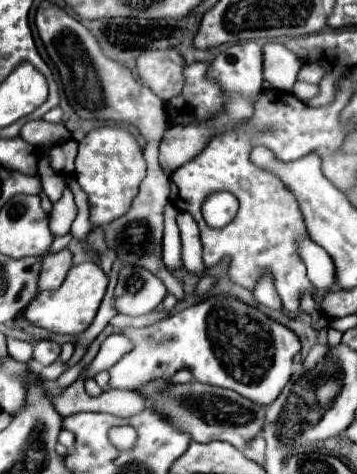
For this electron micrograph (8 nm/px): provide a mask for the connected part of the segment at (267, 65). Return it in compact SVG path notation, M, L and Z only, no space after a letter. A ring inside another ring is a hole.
M265 43L263 57L265 57L263 61L265 81L275 89L291 91L303 61L281 43Z

